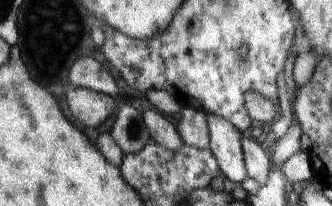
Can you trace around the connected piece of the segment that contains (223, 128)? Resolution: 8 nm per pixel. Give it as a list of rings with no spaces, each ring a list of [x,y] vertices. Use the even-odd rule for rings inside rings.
[[[205,113],[210,146],[220,172],[231,182],[241,182],[247,177],[242,151],[242,132],[218,114]]]

